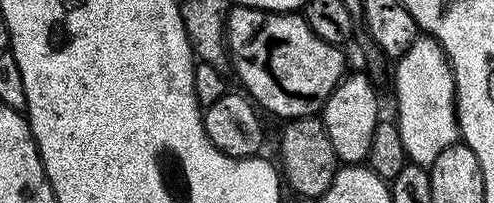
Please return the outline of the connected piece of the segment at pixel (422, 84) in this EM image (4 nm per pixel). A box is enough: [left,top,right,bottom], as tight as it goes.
[394,37,459,169]

